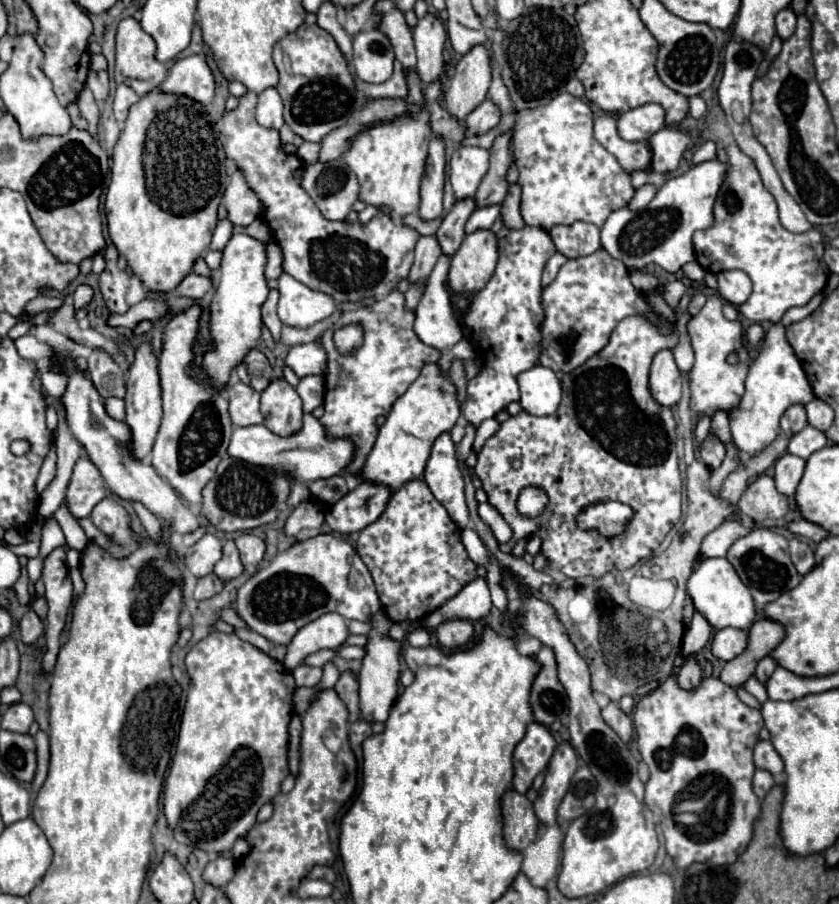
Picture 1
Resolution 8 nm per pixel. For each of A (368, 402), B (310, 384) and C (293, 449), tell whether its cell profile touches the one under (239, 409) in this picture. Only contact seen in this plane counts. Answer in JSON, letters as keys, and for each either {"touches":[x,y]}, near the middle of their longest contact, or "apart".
{"A":"apart","B":"apart","C":{"touches":[247,426]}}

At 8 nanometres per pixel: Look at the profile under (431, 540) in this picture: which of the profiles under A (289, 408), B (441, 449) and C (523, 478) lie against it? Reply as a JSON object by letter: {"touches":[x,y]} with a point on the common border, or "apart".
{"A":"apart","B":{"touches":[441,504]},"C":"apart"}

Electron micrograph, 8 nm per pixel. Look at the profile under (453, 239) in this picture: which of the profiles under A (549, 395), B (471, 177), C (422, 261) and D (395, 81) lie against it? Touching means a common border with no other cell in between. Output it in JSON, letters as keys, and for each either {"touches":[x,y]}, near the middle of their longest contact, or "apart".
{"A":"apart","B":{"touches":[465,198]},"C":{"touches":[439,243]},"D":"apart"}

